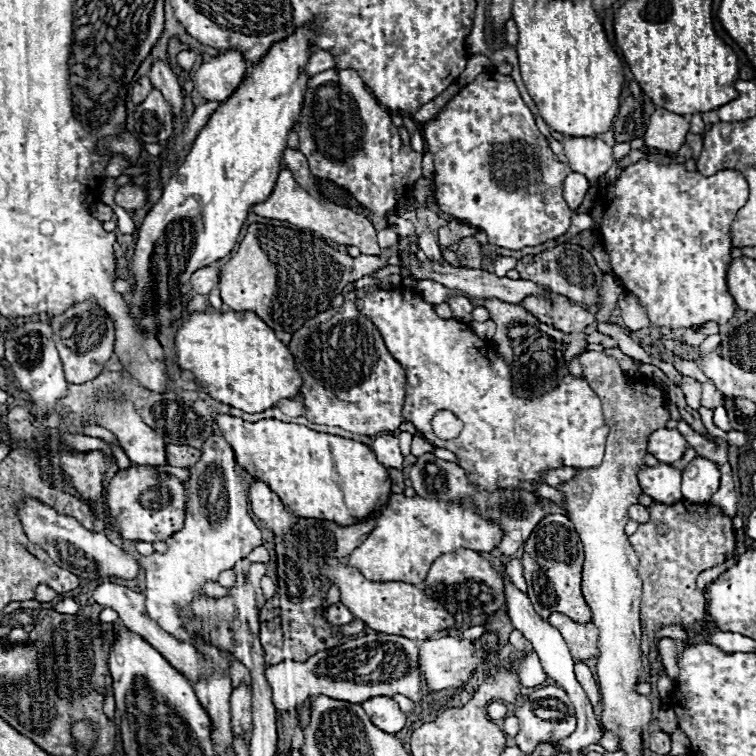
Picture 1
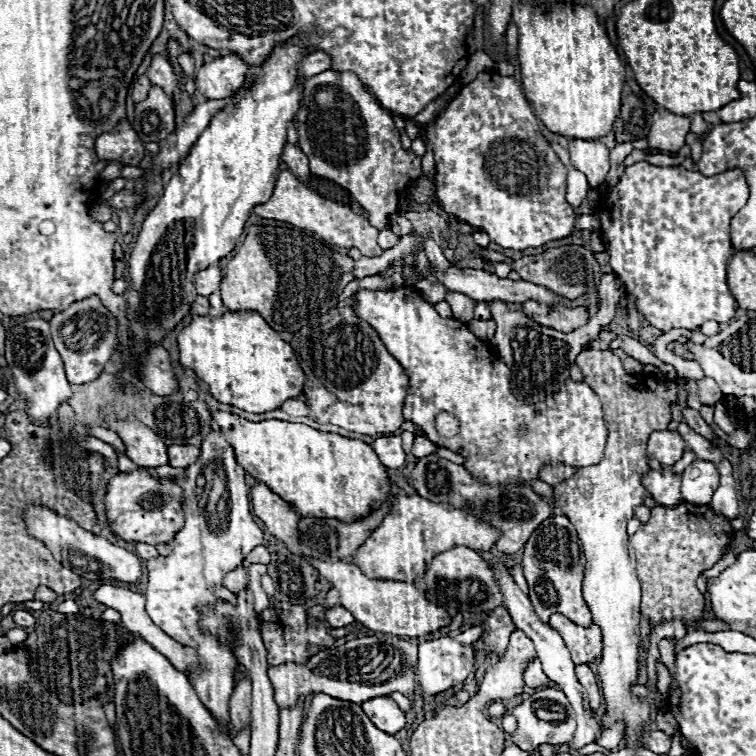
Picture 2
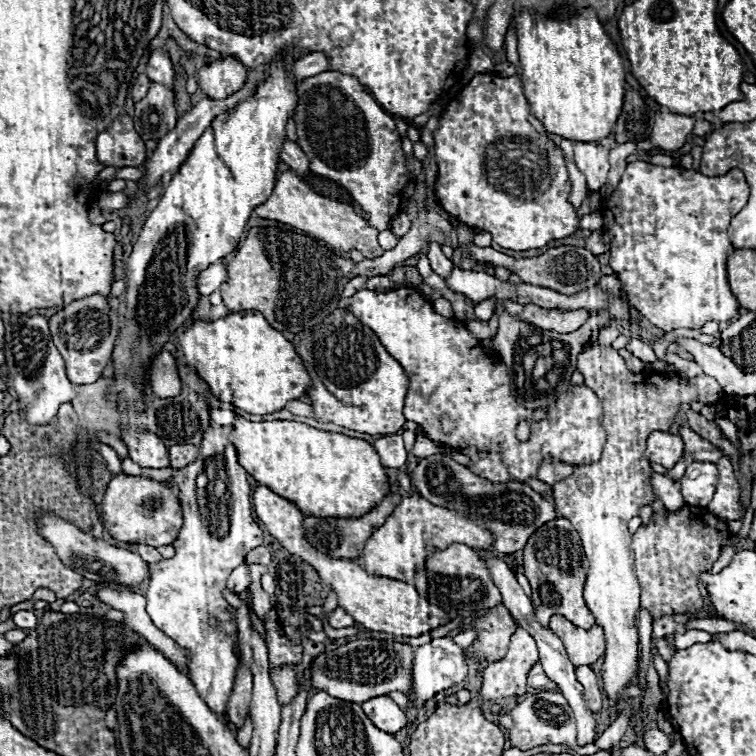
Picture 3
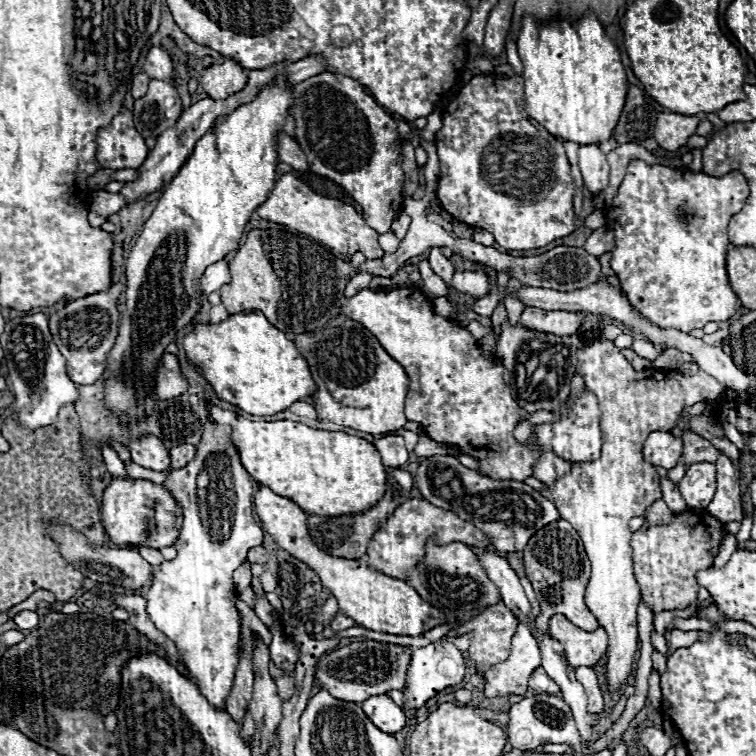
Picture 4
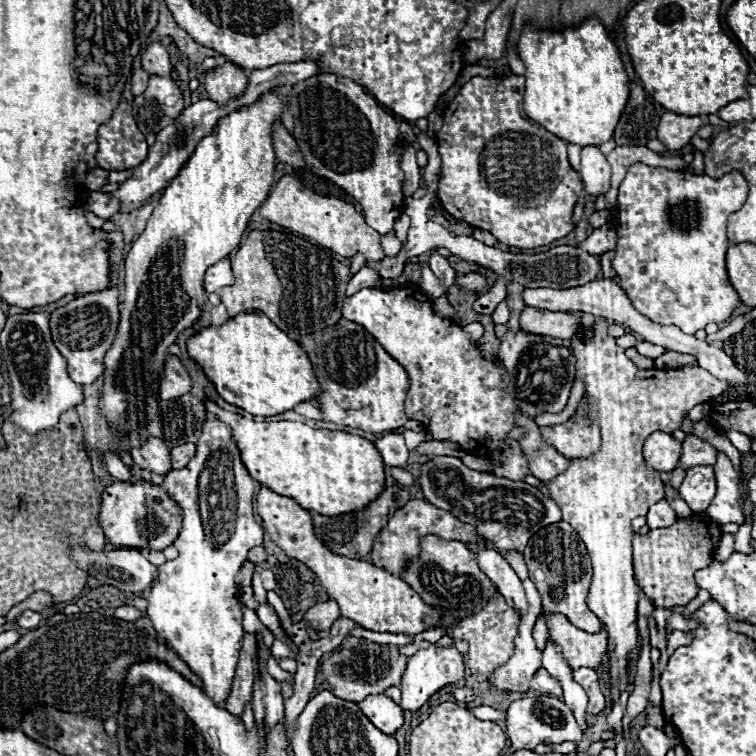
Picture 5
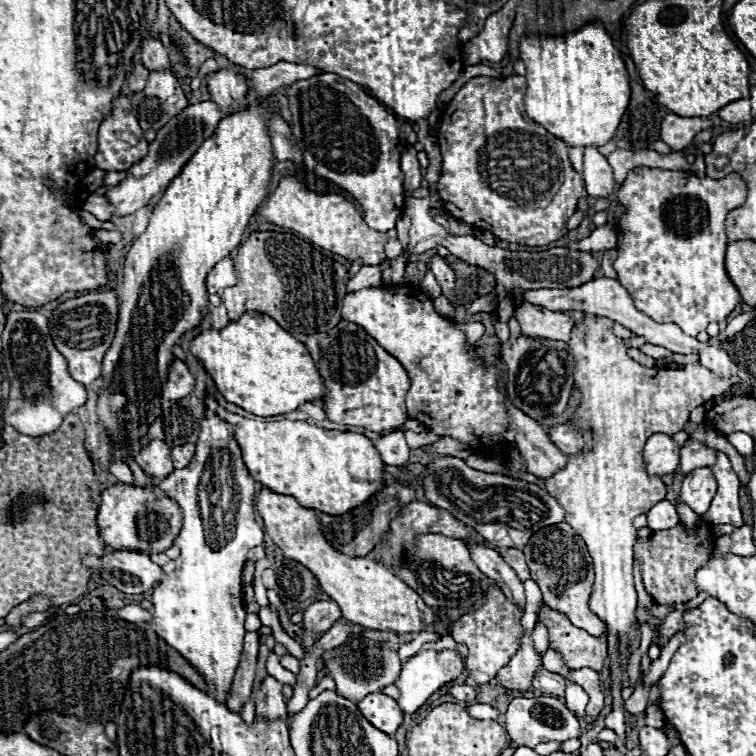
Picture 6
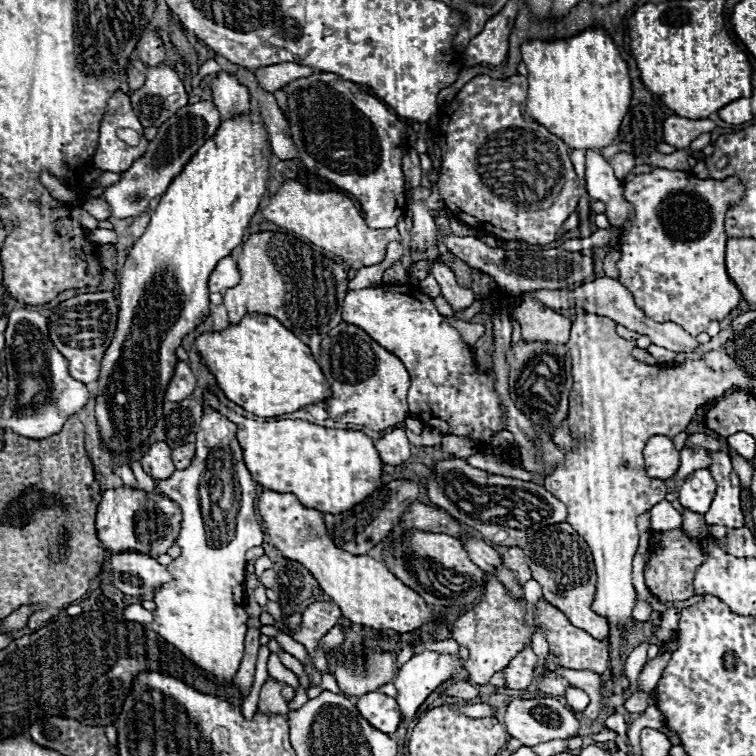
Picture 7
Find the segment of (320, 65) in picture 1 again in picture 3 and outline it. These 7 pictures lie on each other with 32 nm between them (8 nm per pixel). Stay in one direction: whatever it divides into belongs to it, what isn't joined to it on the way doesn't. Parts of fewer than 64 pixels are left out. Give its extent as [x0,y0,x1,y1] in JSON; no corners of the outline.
[290,52,328,82]

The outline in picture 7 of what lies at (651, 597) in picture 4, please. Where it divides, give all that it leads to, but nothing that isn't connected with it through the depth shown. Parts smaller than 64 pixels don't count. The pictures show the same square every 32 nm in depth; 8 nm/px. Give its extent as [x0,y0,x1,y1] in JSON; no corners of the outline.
[644,530,704,602]

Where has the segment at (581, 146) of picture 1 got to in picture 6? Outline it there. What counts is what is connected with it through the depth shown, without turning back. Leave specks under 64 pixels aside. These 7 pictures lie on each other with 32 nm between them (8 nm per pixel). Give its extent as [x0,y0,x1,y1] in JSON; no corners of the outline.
[584,148,616,198]

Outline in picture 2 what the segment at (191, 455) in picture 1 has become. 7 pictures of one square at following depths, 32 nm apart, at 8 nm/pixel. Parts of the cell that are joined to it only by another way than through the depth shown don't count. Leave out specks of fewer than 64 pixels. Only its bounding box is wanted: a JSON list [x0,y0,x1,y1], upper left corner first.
[168,446,200,468]

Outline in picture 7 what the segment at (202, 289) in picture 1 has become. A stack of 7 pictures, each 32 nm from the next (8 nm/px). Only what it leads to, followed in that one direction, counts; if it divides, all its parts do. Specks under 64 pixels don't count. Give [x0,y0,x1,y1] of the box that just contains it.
[208,256,240,292]

